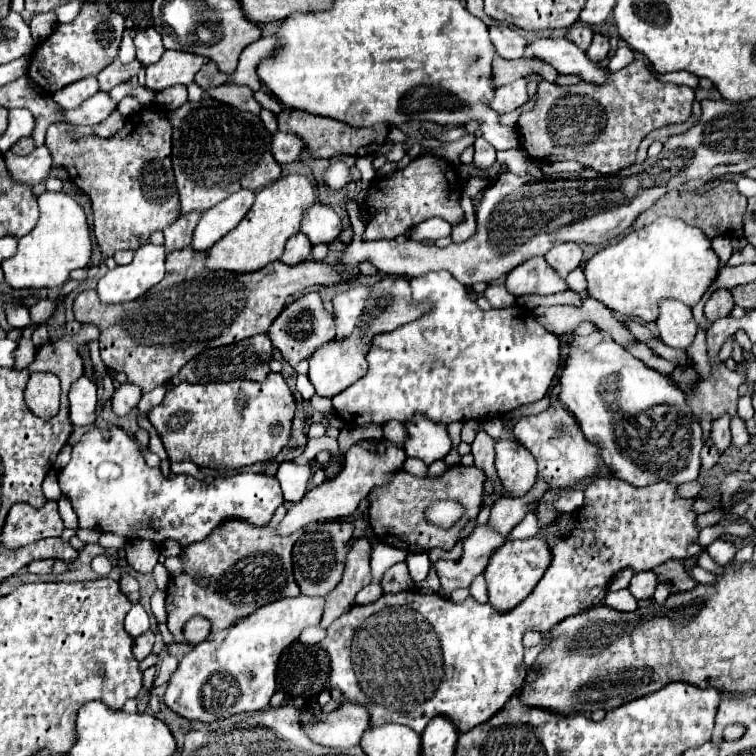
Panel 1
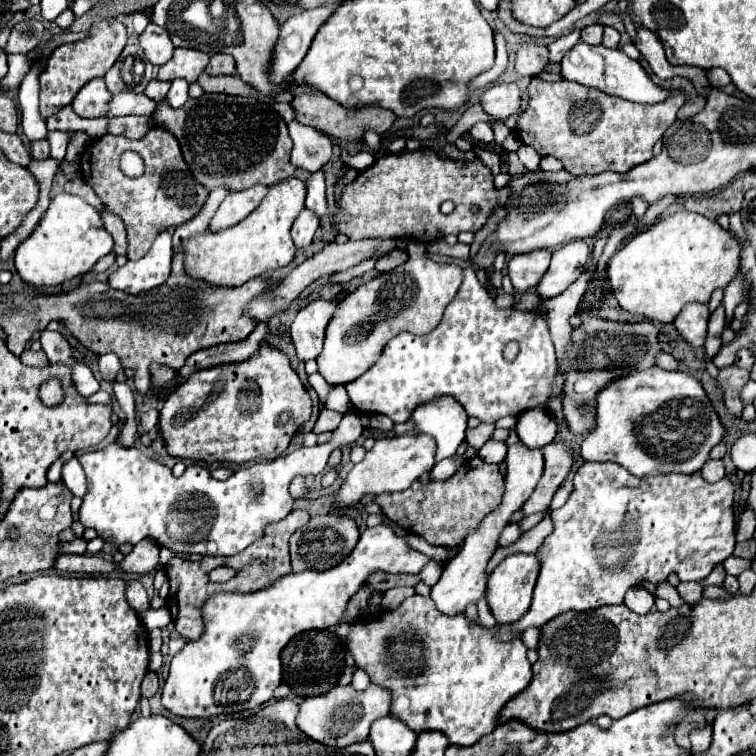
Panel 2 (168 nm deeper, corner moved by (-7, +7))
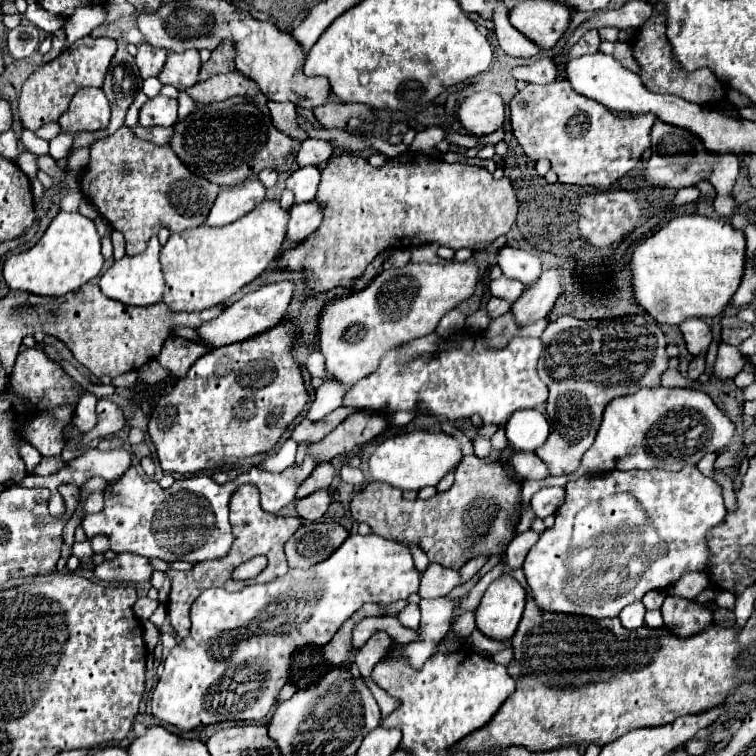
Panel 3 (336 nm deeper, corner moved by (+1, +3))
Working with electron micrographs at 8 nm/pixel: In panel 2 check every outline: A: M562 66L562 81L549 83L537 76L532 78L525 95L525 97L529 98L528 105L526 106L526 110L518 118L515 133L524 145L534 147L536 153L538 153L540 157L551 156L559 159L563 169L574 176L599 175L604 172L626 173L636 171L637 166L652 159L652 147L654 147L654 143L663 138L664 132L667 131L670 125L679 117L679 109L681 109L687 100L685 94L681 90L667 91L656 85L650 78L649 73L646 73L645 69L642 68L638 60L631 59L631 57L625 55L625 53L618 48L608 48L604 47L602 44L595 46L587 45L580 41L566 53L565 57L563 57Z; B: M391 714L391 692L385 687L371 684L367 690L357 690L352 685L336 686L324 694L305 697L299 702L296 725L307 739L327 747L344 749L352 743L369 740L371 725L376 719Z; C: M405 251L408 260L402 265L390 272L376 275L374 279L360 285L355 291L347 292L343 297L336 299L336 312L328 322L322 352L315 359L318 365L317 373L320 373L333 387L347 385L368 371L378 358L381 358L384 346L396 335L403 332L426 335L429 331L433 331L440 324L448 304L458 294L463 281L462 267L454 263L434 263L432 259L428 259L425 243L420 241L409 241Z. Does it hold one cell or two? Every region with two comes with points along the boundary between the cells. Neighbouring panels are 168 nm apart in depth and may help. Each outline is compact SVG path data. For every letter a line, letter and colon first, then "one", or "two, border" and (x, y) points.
A: two, border (563, 79), (640, 103), (660, 102), (668, 96), (669, 91)
B: one
C: one

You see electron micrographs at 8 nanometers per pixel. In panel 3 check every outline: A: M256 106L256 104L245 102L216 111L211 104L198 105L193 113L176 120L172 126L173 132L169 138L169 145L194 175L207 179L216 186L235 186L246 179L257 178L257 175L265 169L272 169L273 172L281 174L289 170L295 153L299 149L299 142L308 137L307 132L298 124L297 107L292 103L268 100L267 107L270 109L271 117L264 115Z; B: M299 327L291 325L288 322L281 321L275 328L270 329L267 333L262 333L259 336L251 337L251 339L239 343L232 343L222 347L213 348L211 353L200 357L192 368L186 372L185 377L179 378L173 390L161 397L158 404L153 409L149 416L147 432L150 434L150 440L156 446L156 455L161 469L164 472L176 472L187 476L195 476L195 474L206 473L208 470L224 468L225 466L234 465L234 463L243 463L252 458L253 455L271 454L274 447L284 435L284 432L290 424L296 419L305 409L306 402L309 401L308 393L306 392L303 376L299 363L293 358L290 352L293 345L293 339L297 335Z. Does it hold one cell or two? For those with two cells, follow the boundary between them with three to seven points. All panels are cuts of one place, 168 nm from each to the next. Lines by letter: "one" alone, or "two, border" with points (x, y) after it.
A: two, border (271, 117), (270, 120), (275, 128), (299, 141)
B: one

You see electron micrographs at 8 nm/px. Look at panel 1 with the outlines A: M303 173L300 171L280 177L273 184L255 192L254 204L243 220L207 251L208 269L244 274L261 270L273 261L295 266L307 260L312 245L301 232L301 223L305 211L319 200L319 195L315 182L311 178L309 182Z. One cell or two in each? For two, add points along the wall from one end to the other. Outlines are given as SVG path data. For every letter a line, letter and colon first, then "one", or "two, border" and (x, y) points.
A: two, border (300, 232), (295, 233), (284, 244), (280, 260)

